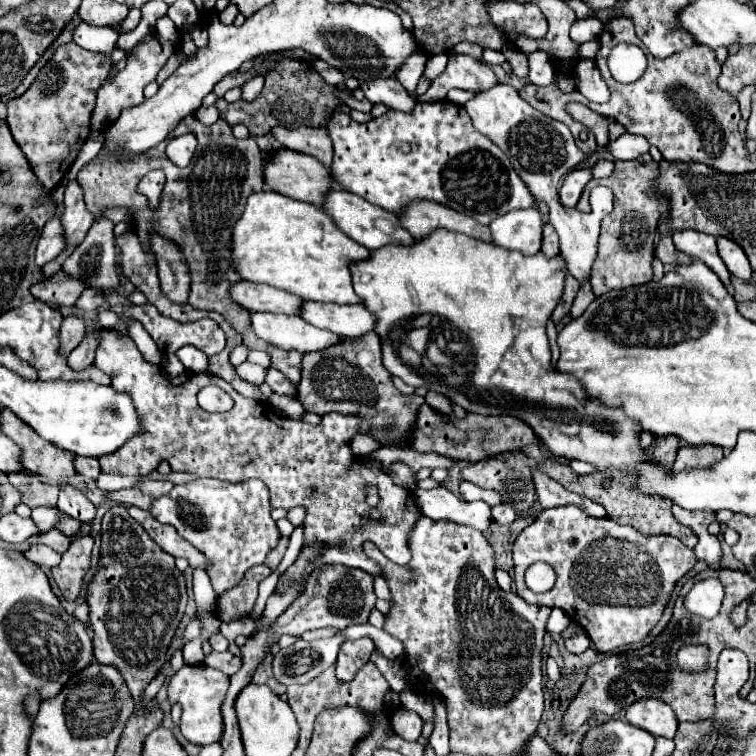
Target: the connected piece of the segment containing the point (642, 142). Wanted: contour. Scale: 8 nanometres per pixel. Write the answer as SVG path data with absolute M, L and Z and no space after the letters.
M625 133L619 139L611 141L611 155L613 155L613 159L619 159L619 161L635 161L647 151L649 151L647 139L637 137L637 135Z

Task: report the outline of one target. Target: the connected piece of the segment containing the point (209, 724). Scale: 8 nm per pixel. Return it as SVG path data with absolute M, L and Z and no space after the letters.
M185 665L181 667L169 681L169 699L171 703L181 703L183 715L181 715L181 733L187 741L195 745L211 745L217 743L223 735L223 715L221 715L221 703L225 699L229 687L229 677L217 669L211 669L207 665Z

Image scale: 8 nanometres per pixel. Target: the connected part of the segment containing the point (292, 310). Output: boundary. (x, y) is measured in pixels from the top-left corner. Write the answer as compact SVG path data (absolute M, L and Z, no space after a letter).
M241 281L231 287L231 297L249 311L269 311L269 313L287 313L287 315L301 315L303 299L289 291L265 285L265 283L251 283Z

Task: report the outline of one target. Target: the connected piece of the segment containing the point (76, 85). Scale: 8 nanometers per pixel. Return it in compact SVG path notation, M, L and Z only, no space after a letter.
M67 45L59 47L53 59L41 69L37 81L19 99L7 103L7 123L11 135L27 155L35 175L45 185L45 191L53 191L77 159L79 147L91 133L91 113L95 109L97 89L105 83L111 67L111 59L97 55L97 61L67 61Z

